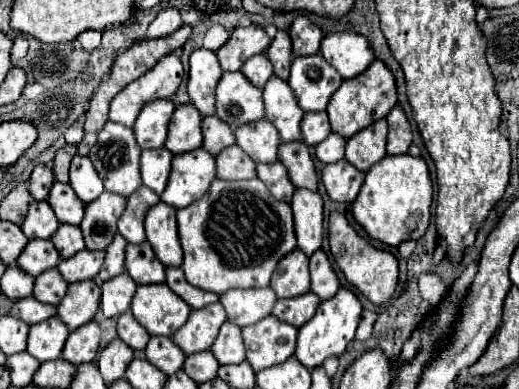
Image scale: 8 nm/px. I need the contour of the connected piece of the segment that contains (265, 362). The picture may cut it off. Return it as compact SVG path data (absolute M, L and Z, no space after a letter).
M267 316L255 326L243 328L243 342L247 348L247 362L255 372L281 364L293 356L297 346L297 328Z

